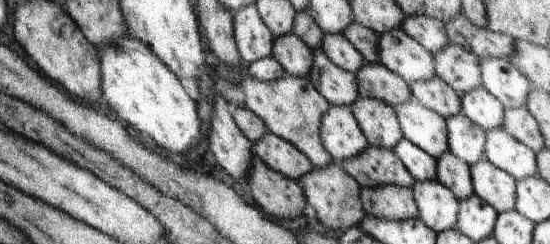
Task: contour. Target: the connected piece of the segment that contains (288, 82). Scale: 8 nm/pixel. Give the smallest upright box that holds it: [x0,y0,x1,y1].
[239,71,331,168]

